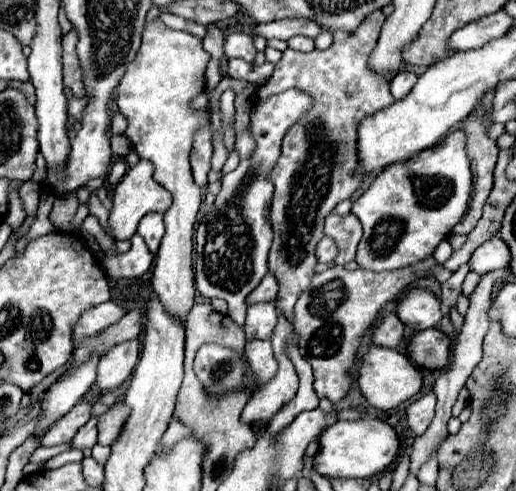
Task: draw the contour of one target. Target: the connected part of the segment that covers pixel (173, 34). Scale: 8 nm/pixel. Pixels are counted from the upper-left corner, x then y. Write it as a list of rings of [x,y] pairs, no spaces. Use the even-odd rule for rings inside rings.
[[[159,19],[151,21],[143,31],[143,43],[127,67],[117,87],[117,107],[127,117],[129,127],[125,135],[133,143],[133,151],[155,165],[153,179],[173,195],[173,205],[165,213],[165,235],[153,265],[153,289],[165,307],[165,311],[179,323],[187,321],[187,315],[195,303],[195,281],[191,269],[193,253],[193,225],[201,205],[201,189],[193,183],[189,167],[189,151],[193,133],[199,125],[209,121],[203,111],[193,111],[189,101],[205,91],[205,67],[211,55],[203,49],[203,41],[185,31],[167,29]]]

